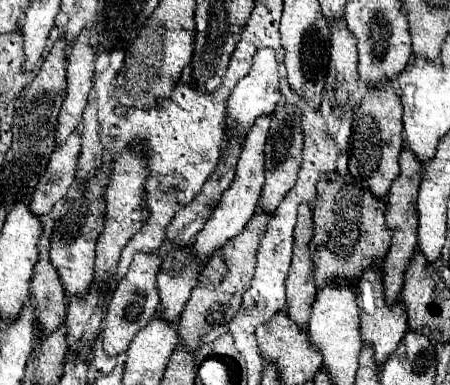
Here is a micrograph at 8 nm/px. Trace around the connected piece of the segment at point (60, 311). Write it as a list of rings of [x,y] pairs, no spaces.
[[[43,234],[39,242],[39,260],[33,270],[29,294],[37,304],[35,316],[43,334],[49,334],[55,328],[59,328],[59,324],[65,320],[67,314],[67,298],[59,274],[55,272],[55,266],[49,260],[49,250],[51,250],[51,234]]]

